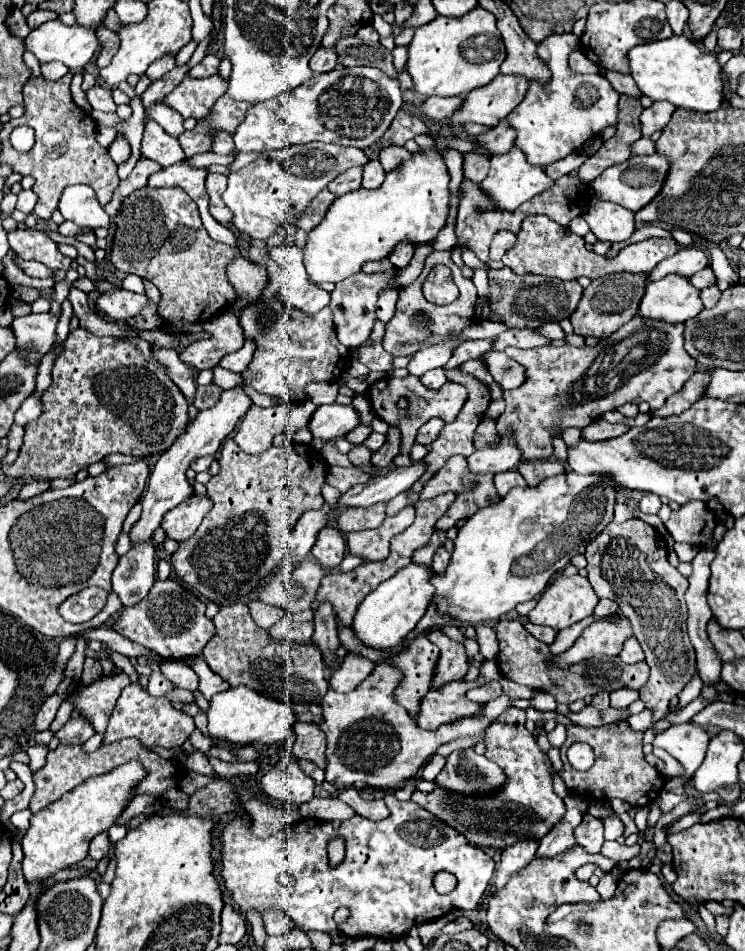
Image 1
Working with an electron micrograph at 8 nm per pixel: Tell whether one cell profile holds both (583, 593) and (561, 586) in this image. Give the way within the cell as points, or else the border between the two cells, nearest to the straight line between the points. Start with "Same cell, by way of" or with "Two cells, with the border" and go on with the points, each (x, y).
Same cell, by way of (572, 589)

